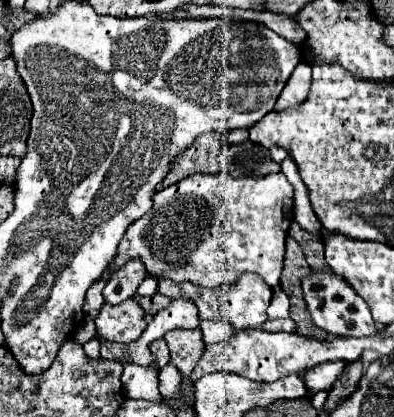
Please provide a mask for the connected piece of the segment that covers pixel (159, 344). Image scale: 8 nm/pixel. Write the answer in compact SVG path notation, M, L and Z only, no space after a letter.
M161 338L161 340L155 340L155 342L151 342L151 352L153 352L153 356L157 358L157 364L159 364L159 368L163 368L167 362L169 362L169 348L167 348L167 344L165 344L165 340Z

